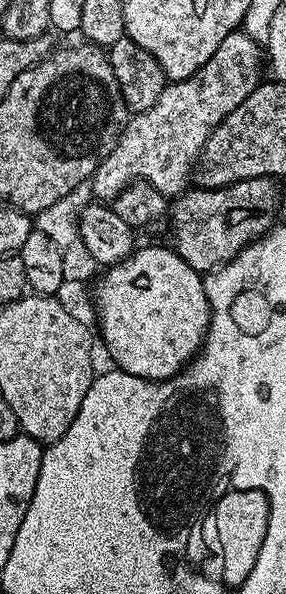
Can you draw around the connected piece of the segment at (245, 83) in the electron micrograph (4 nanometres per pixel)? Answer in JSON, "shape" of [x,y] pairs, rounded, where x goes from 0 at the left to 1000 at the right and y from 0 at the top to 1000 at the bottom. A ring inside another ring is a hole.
{"shape":[[[850,51],[808,54],[801,64],[787,64],[787,71],[759,77],[759,91],[745,91],[745,98],[731,98],[731,104],[717,104],[703,118],[643,135],[594,136],[570,150],[563,165],[549,165],[549,172],[535,172],[521,185],[476,189],[448,200],[427,226],[409,232],[409,246],[395,246],[378,263],[350,269],[339,286],[318,295],[311,318],[332,328],[322,332],[346,340],[406,337],[423,320],[451,315],[469,303],[521,306],[521,313],[563,320],[563,327],[587,333],[640,328],[671,308],[675,291],[710,261],[731,226],[794,194],[829,185],[829,178],[843,178],[843,172],[857,172],[871,158],[885,158],[885,152],[923,133],[920,121],[927,128],[927,94],[913,86],[913,74],[864,61]]]}

